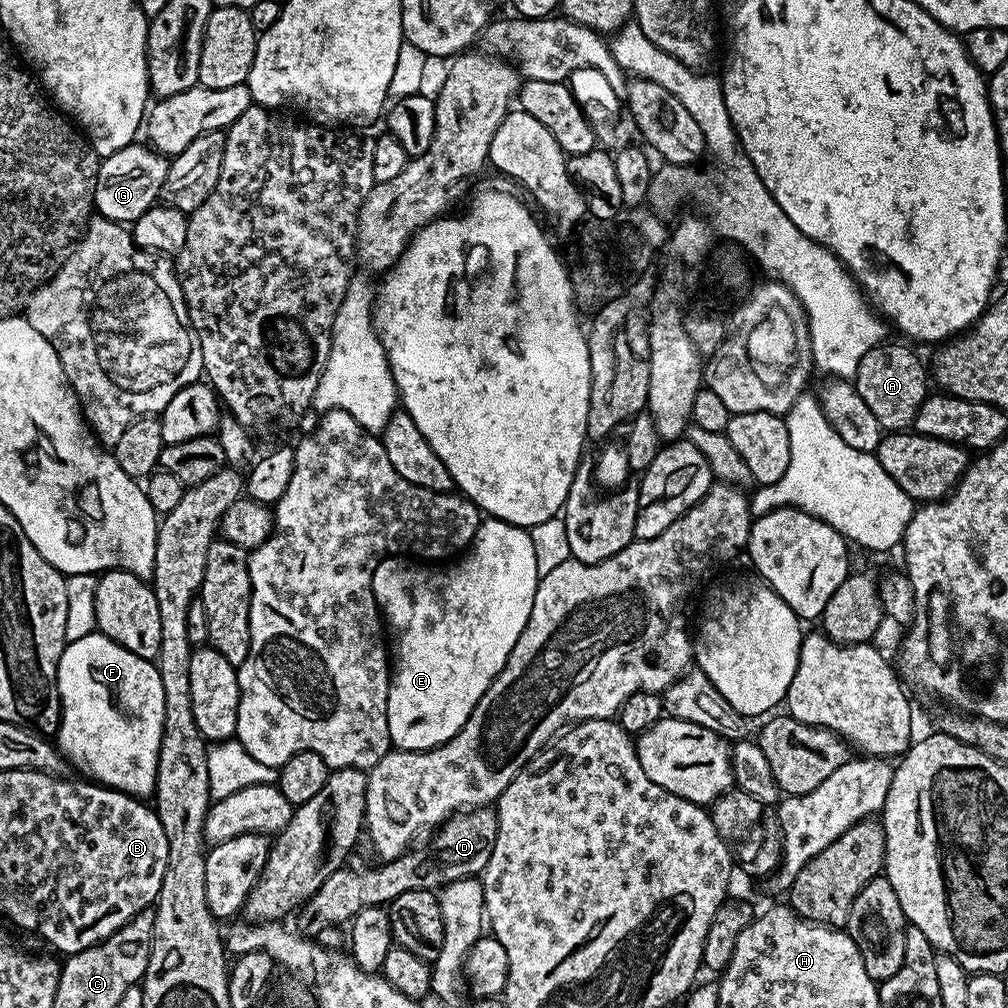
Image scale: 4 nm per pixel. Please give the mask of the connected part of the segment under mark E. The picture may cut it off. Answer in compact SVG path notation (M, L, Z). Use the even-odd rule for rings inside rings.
M481 519L476 537L452 563L433 566L412 558L387 556L374 570L374 598L390 633L390 648L394 653L390 660L386 722L390 726L392 748L402 752L437 748L462 730L482 694L486 694L502 666L506 666L506 658L510 658L510 650L514 650L514 642L518 642L522 630L526 630L530 610L534 610L536 584L541 576L529 529L518 528L505 520Z

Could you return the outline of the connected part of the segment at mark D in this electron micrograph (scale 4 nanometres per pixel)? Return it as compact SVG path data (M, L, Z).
M491 807L469 808L449 816L432 834L432 841L425 848L413 847L397 860L383 861L379 865L381 868L356 869L345 866L330 874L330 878L326 878L326 882L322 882L322 886L318 886L316 893L305 900L299 909L299 931L309 938L316 938L319 932L326 931L331 924L347 925L358 914L358 910L375 904L391 905L394 898L410 890L430 892L444 888L455 880L479 877L486 862L490 862L490 850L494 850L498 822Z

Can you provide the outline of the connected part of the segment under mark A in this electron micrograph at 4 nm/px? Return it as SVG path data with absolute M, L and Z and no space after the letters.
M885 342L866 350L858 362L854 383L858 394L862 394L862 402L870 406L885 433L911 429L922 402L930 395L930 376L925 361L923 364L904 344Z

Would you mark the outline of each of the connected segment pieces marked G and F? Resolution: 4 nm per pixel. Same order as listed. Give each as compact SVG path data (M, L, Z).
M140 142L123 147L117 154L105 157L95 184L93 205L99 215L123 224L135 223L146 210L157 205L168 180L170 162L154 148Z
M99 630L86 638L69 640L60 655L56 671L56 689L60 695L60 755L89 781L125 792L128 796L148 798L155 793L158 756L164 737L166 698L162 694L162 678L155 663L130 654L118 642L106 638Z

